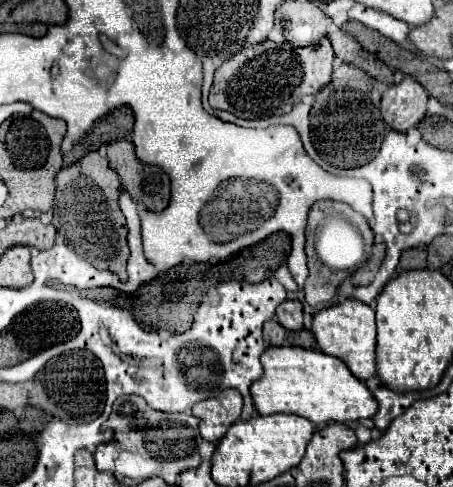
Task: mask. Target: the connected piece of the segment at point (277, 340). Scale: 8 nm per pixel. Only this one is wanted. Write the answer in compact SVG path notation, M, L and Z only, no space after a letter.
M268 320L268 324L264 324L264 340L268 346L282 346L284 336L286 330L276 320Z

